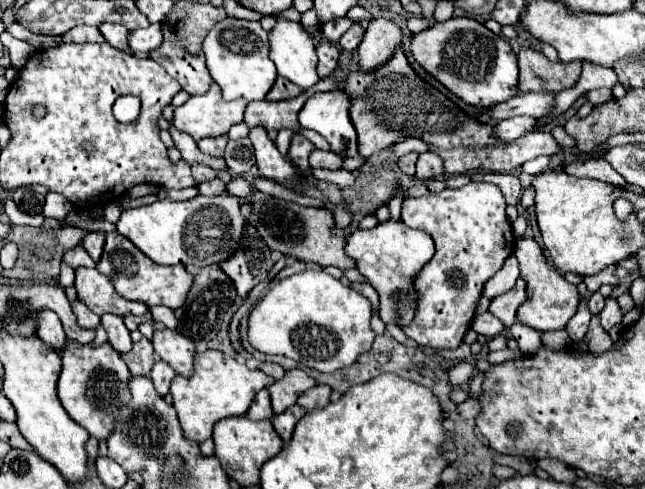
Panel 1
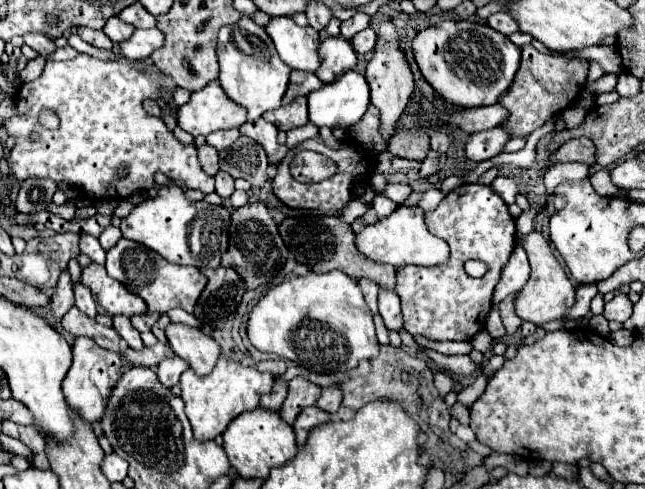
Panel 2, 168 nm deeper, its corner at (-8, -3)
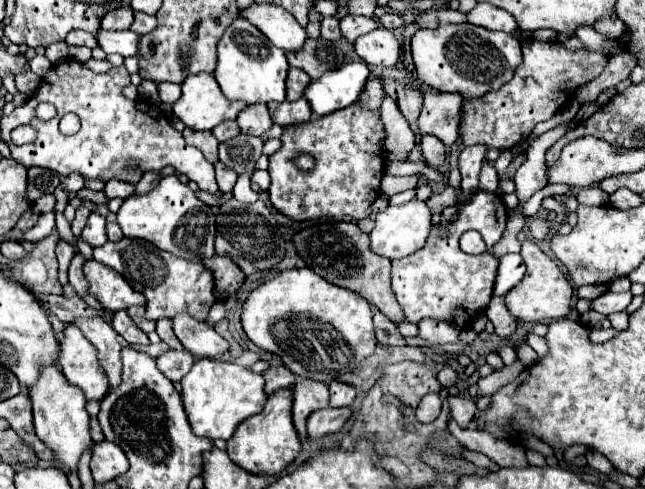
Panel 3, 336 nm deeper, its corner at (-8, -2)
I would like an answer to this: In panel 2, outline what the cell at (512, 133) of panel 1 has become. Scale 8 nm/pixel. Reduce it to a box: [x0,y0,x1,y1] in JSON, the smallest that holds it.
[466,128,508,162]

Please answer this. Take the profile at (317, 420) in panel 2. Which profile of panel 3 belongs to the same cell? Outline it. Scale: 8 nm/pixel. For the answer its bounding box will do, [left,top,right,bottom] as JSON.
[306,407,352,439]

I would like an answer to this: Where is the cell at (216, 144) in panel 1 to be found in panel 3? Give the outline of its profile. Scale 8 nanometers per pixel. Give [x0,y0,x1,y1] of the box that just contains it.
[212,121,240,143]

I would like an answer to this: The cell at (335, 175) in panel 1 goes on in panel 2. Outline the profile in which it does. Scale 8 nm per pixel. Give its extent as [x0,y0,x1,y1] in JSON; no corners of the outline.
[382,184,412,204]

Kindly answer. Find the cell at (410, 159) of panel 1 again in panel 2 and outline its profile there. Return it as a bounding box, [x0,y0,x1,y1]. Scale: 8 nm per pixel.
[388,128,430,162]

